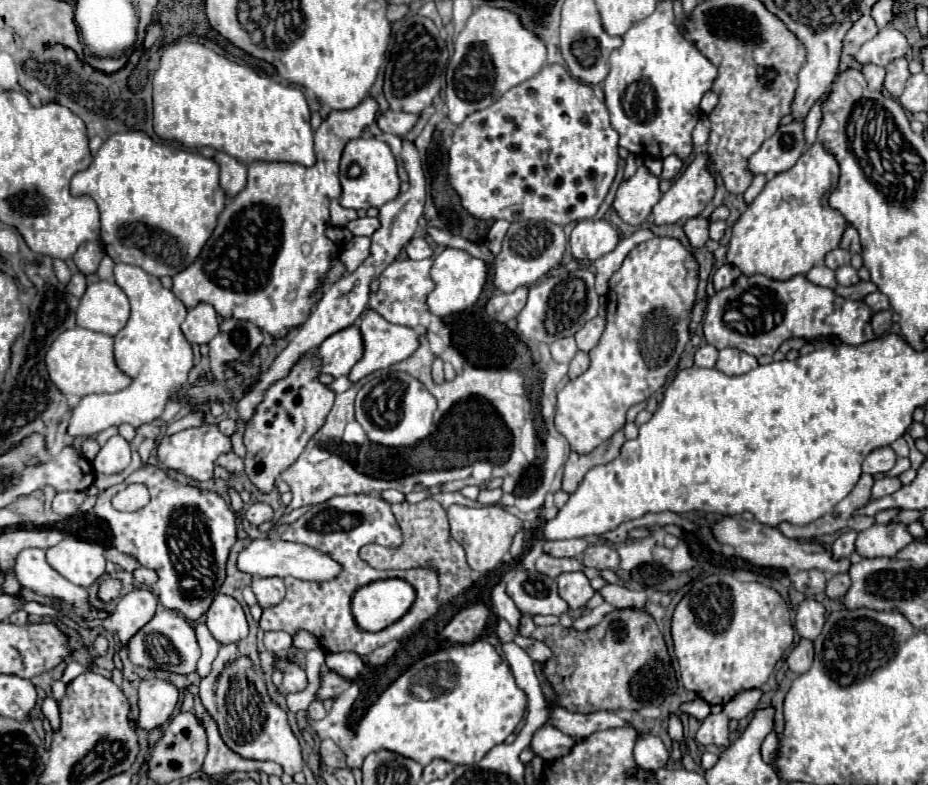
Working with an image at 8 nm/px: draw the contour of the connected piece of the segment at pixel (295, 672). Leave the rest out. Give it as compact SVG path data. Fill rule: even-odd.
M275 656L273 668L283 672L283 686L285 686L287 692L301 692L301 690L305 690L305 686L307 686L307 674L289 656Z

